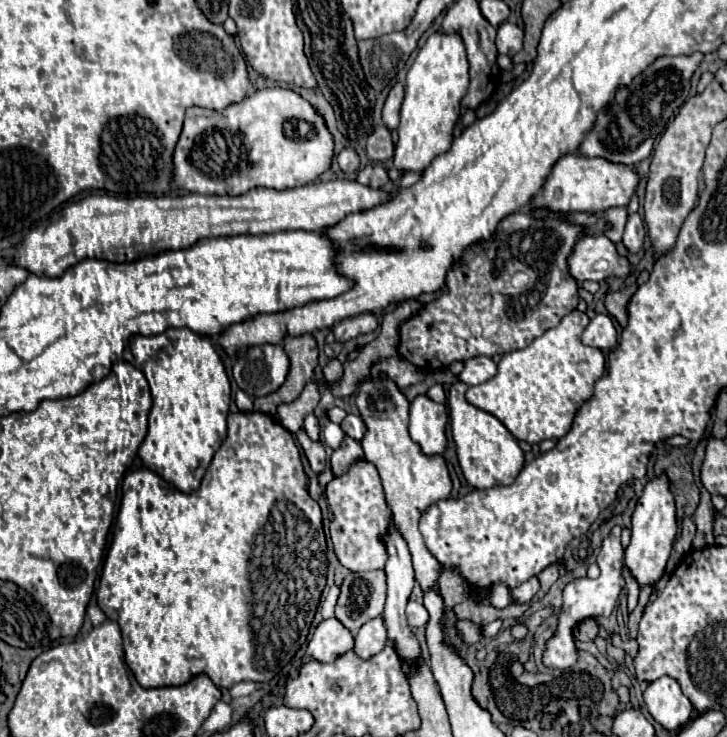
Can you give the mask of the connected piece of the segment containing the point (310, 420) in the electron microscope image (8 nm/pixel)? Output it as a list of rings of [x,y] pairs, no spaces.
[[[310,413],[306,419],[304,419],[304,427],[302,427],[306,433],[308,433],[308,437],[312,439],[312,441],[318,441],[318,433],[320,433],[320,423],[318,423],[318,419]]]

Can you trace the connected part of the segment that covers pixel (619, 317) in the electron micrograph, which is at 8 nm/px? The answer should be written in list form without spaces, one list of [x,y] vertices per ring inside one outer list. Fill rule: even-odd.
[[[616,291],[616,293],[608,293],[606,295],[606,309],[612,317],[616,317],[616,321],[620,323],[620,327],[626,327],[628,315],[626,315],[626,303],[630,299],[632,291]]]

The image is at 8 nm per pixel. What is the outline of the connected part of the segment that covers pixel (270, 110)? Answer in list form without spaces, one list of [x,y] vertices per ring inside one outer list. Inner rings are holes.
[[[284,87],[254,91],[248,99],[234,103],[222,111],[190,107],[184,119],[184,131],[174,151],[174,183],[186,191],[200,191],[202,195],[244,195],[252,187],[288,189],[308,185],[326,173],[336,157],[334,137],[326,127],[324,117],[296,91]],[[288,119],[304,119],[316,131],[314,139],[290,139],[284,135],[284,123]]]

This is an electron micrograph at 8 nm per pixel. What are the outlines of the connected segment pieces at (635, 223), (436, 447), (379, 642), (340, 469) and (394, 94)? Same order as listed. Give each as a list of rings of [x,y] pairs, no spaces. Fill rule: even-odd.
[[[638,213],[630,215],[628,223],[626,223],[626,231],[624,231],[624,247],[628,249],[630,255],[634,255],[642,249],[644,237],[646,237],[646,231],[644,231],[644,223],[642,223],[640,215]]]
[[[426,395],[410,403],[410,437],[424,455],[444,455],[446,451],[446,407],[430,401]]]
[[[378,615],[376,619],[370,619],[368,623],[364,623],[360,627],[360,631],[356,633],[354,651],[362,659],[368,659],[368,657],[380,653],[384,645],[386,645],[386,627],[384,627],[382,615]]]
[[[344,437],[342,445],[332,453],[330,457],[330,467],[332,467],[332,473],[334,475],[342,475],[354,461],[362,459],[364,453],[362,453],[362,447],[360,447],[360,441],[352,439],[352,437]]]
[[[396,83],[388,97],[386,97],[386,103],[384,103],[384,109],[382,109],[382,121],[388,129],[396,129],[398,127],[398,121],[400,121],[400,105],[404,101],[404,85],[402,83]]]

